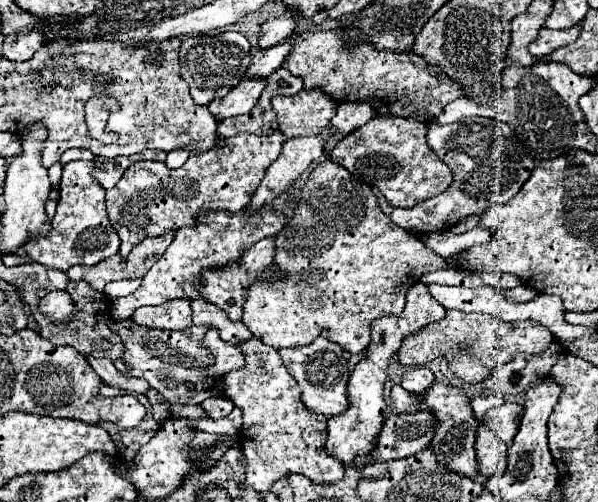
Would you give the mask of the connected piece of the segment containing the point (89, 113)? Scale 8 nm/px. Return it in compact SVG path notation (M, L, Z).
M97 92L95 96L91 96L85 104L85 120L89 126L89 134L101 142L113 142L117 140L115 132L109 132L107 126L107 118L113 110L119 110L119 102L113 100L113 96L107 96L103 92Z

